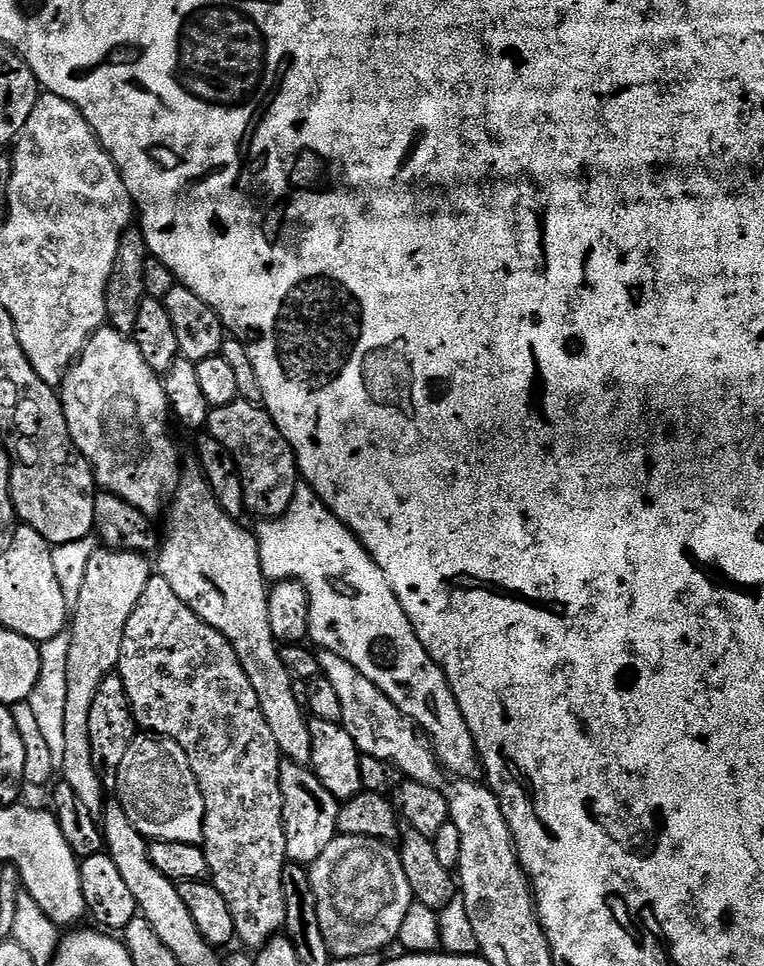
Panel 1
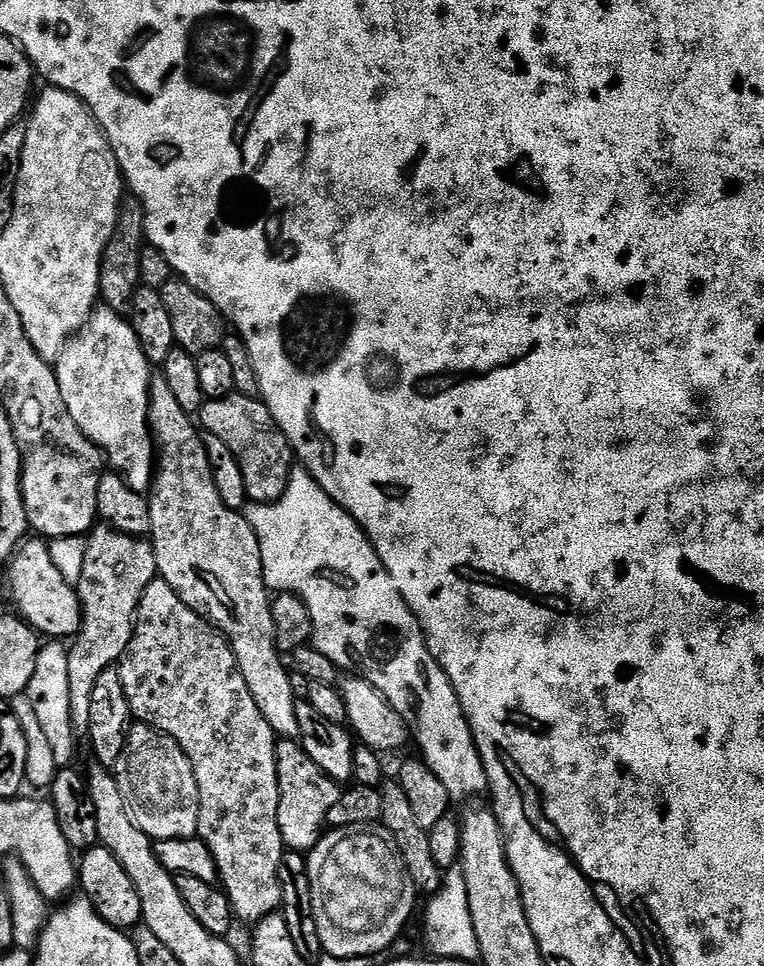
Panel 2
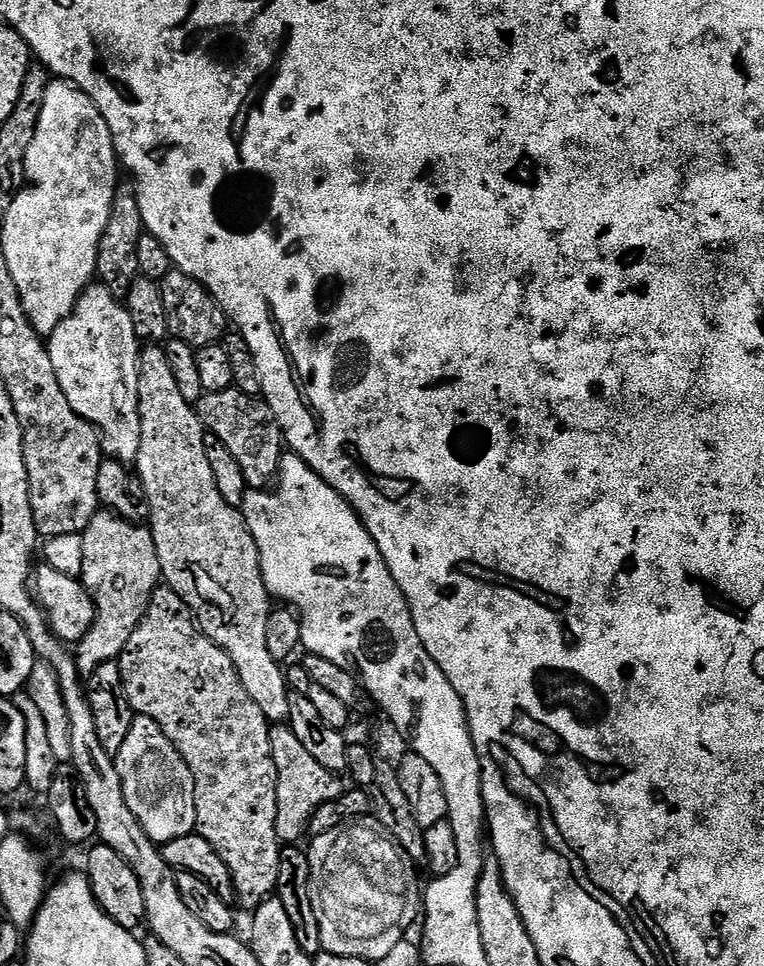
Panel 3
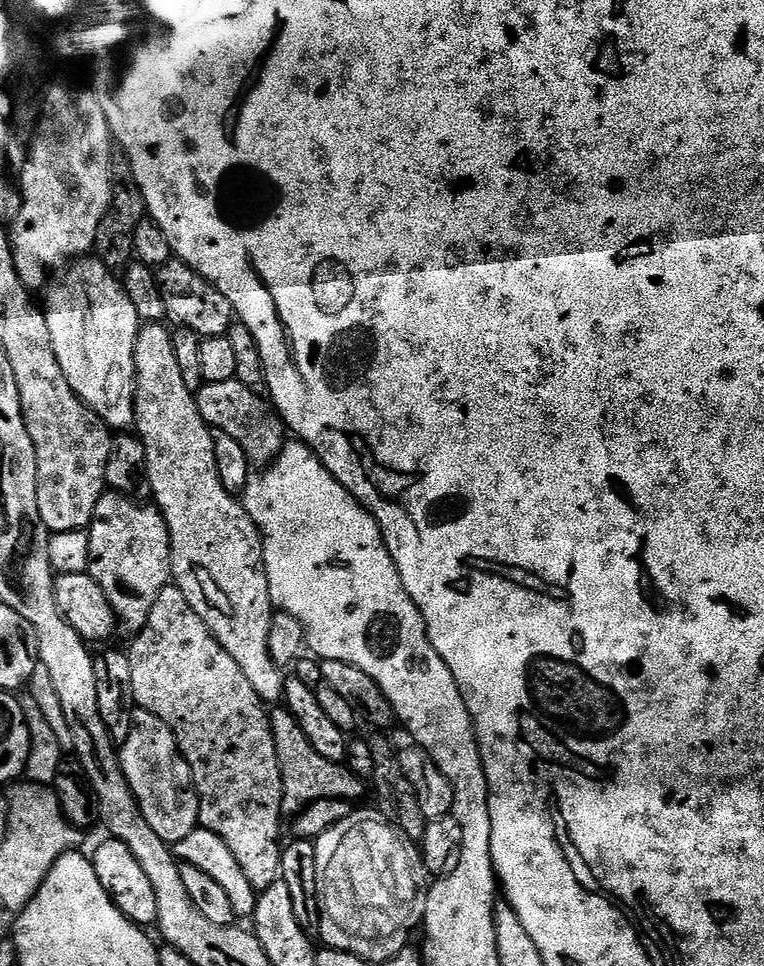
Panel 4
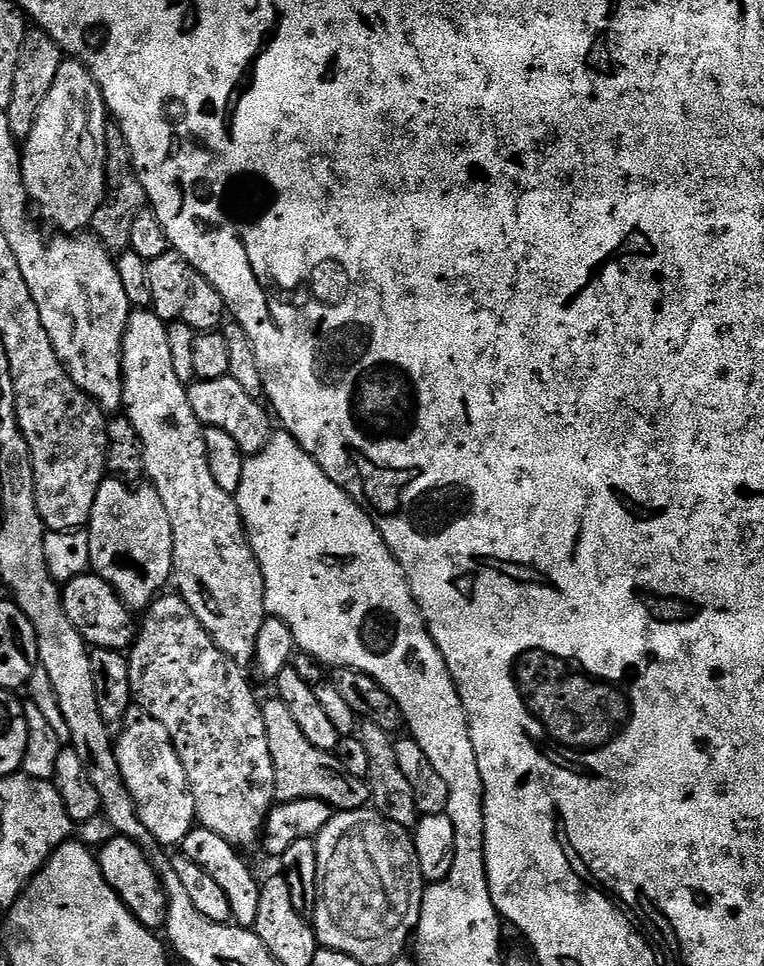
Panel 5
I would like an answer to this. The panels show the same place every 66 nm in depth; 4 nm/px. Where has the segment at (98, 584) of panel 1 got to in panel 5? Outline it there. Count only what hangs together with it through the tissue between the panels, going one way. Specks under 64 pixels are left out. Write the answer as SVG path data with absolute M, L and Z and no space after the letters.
M105 478L98 486L94 510L86 525L90 542L90 568L116 591L127 608L144 610L167 589L164 587L173 579L174 530L170 530L170 514L166 514L166 506L162 504L155 487L131 488L128 484L131 483L120 478Z

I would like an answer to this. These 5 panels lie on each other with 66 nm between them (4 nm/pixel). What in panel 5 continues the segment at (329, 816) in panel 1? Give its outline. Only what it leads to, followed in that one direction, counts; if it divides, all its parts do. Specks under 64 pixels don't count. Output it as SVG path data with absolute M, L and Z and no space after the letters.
M278 698L271 699L263 701L260 713L266 722L266 738L270 742L270 758L274 762L276 800L321 800L341 812L365 807L370 800L367 783L354 778L354 774L342 766L339 755L310 746L306 734L298 730L298 722L294 722L290 710L286 710Z

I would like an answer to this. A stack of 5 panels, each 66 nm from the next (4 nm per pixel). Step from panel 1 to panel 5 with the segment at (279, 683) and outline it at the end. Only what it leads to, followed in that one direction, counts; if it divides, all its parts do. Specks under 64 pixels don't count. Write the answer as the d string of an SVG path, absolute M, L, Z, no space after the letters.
M136 310L129 316L122 366L122 408L138 430L144 447L144 472L153 480L149 481L162 498L166 514L170 514L170 530L174 530L172 574L174 584L180 587L178 594L229 658L241 666L251 665L258 630L262 630L266 618L262 570L252 555L235 495L222 490L210 474L205 425L190 410L187 387L174 374L168 325L155 312Z

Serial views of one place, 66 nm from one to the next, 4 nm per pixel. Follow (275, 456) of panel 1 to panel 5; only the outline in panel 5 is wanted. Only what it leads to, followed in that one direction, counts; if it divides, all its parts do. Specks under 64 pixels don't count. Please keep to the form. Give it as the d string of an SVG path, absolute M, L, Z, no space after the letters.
M232 376L196 380L187 385L187 390L190 410L194 410L200 423L210 428L226 430L226 434L230 434L230 438L238 442L245 457L257 456L266 446L268 439L272 437L274 425L272 425L273 417L269 409L261 401L250 398L250 394L246 394L246 390L242 390L242 386L238 386L238 382L234 382Z

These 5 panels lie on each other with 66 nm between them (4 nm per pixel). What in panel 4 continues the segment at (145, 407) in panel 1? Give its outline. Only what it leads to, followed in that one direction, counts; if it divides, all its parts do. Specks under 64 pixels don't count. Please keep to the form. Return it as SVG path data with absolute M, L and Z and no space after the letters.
M98 258L77 259L64 274L64 280L47 289L48 308L44 312L54 358L70 390L102 424L112 430L131 429L136 422L134 346L142 327L138 310L126 298L113 269Z

